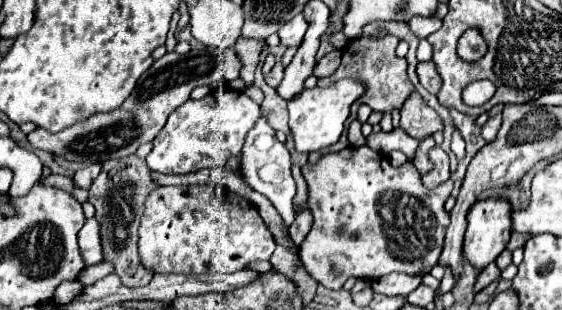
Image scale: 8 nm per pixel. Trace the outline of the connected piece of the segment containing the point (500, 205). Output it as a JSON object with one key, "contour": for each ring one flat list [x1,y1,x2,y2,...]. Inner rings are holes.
{"contour":[[500,196,478,200,470,208,468,230,466,230,466,238,464,238,464,258,470,260,474,264,474,268,478,268,478,270,486,268,506,248,506,244,510,240,510,232,512,232,510,216,512,216,512,206,506,198,500,198]]}

